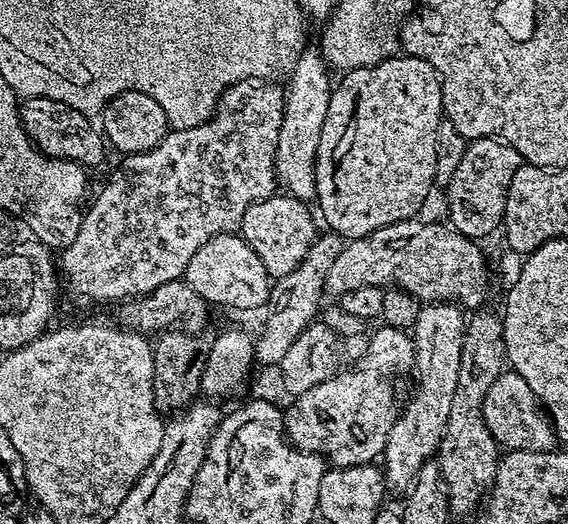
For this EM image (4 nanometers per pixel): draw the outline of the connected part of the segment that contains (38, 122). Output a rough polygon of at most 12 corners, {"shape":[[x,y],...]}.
{"shape":[[49,98],[19,103],[40,153],[91,168],[106,139],[83,109]]}

